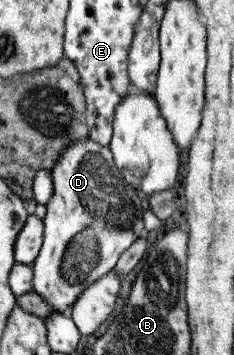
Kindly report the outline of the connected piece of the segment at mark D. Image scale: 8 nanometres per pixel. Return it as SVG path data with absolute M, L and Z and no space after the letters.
M81 139L77 144L69 144L67 152L61 154L51 170L53 194L46 204L43 218L44 235L42 247L32 262L34 270L33 291L49 304L51 310L62 313L76 302L81 292L92 282L105 276L116 266L118 258L138 238L147 237L143 225L143 205L137 191L125 180L115 166L110 149L97 144L93 139Z

